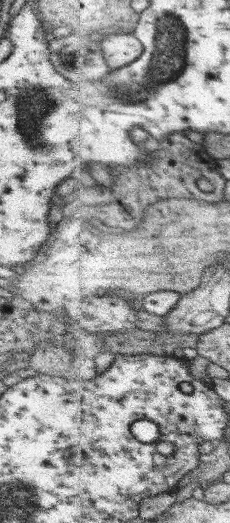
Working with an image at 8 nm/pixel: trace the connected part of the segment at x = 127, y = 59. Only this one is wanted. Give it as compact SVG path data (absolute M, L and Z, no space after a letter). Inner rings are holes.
M134 32L132 33L99 33L103 50L111 66L112 73L137 62L144 54L145 44Z

